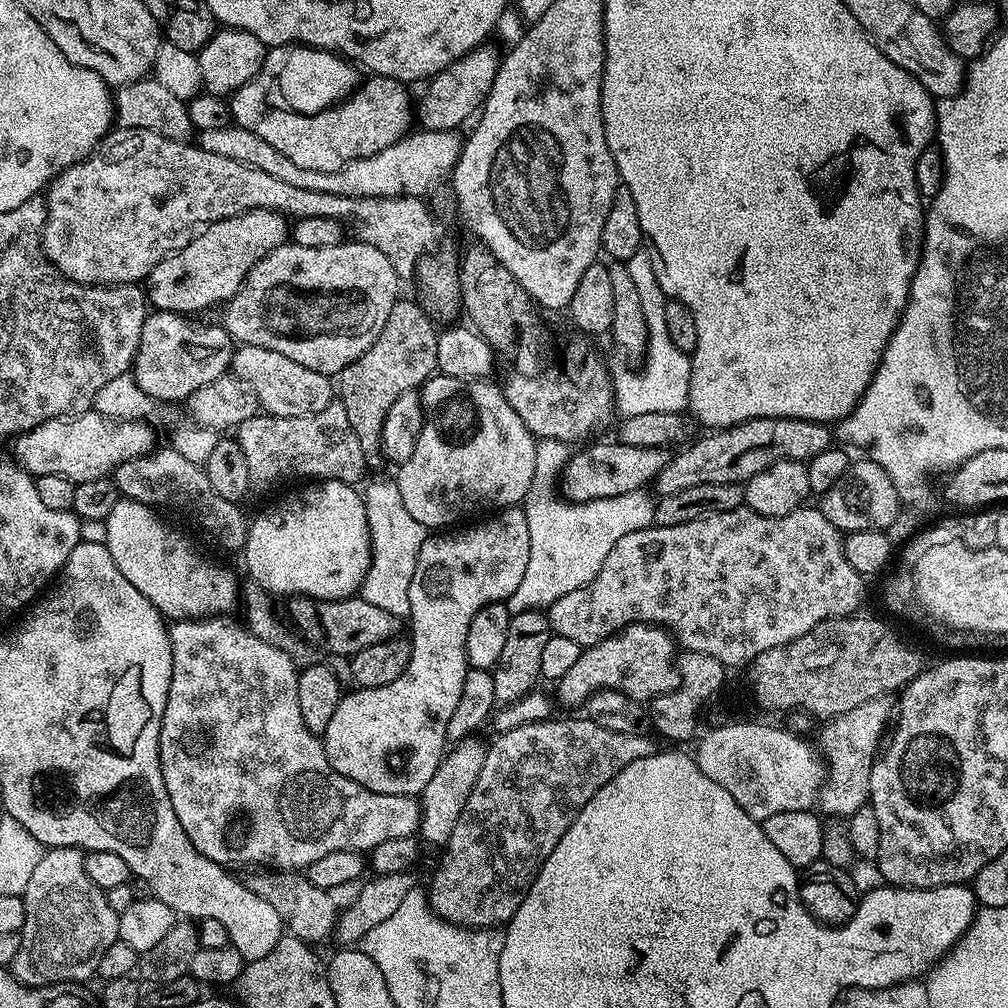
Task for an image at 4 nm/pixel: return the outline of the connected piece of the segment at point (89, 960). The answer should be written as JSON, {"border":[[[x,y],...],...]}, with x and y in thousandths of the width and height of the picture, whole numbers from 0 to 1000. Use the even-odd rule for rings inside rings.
{"border":[[[77,841],[47,842],[34,862],[23,887],[26,915],[20,926],[20,941],[10,957],[10,963],[28,980],[43,980],[46,976],[78,976],[95,968],[101,946],[119,932],[119,906],[109,899],[106,888],[85,867],[83,845]]]}

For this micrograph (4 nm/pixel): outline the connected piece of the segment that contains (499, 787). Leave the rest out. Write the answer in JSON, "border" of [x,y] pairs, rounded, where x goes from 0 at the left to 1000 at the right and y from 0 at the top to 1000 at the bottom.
{"border":[[[545,712],[536,714],[534,717],[514,720],[510,724],[502,724],[491,731],[493,734],[489,738],[483,739],[484,747],[482,756],[478,756],[478,768],[474,768],[474,776],[470,776],[470,784],[466,784],[466,788],[462,792],[462,800],[458,800],[458,808],[454,808],[454,815],[450,815],[450,827],[446,827],[444,836],[439,842],[440,850],[438,851],[437,858],[434,859],[433,866],[429,869],[429,878],[423,881],[426,899],[442,915],[452,917],[455,921],[496,921],[503,918],[504,914],[510,911],[514,899],[518,899],[518,891],[522,891],[522,887],[526,883],[534,863],[542,855],[546,843],[550,843],[550,839],[554,839],[558,827],[562,827],[562,823],[567,818],[569,812],[577,804],[577,800],[581,800],[581,796],[585,796],[585,792],[589,788],[593,788],[593,784],[597,784],[597,780],[601,780],[601,776],[605,776],[605,772],[609,772],[618,762],[625,760],[625,756],[631,756],[633,752],[645,752],[653,744],[653,738],[635,726],[613,728],[609,724],[601,724],[597,720],[589,720],[589,716],[585,716],[581,712],[575,712],[575,714],[552,713]]]}

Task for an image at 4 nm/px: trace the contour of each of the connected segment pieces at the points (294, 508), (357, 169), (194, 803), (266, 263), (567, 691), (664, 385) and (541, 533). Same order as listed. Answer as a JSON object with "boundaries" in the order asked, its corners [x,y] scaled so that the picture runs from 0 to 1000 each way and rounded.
{"boundaries":[[[[334,476],[306,478],[303,484],[282,492],[271,504],[249,513],[240,545],[242,560],[251,576],[275,592],[304,591],[312,595],[341,595],[356,584],[365,564],[368,540],[360,491],[350,481]]],[[[233,125],[199,131],[196,143],[208,153],[232,157],[232,161],[240,161],[252,169],[261,169],[263,173],[268,173],[268,177],[276,177],[276,181],[285,181],[287,185],[296,185],[296,188],[312,188],[319,192],[335,192],[360,198],[381,198],[390,194],[420,195],[421,190],[428,188],[429,183],[438,175],[443,176],[452,166],[452,158],[456,155],[458,146],[457,136],[452,134],[448,129],[409,129],[395,141],[383,145],[383,149],[375,149],[375,153],[367,153],[363,157],[348,159],[335,165],[333,169],[304,169],[293,161],[288,161],[288,157],[284,157],[280,149],[272,149],[272,145],[264,141],[264,137],[256,137],[256,133]]],[[[204,610],[201,613],[173,615],[167,619],[169,649],[171,650],[171,672],[167,682],[165,704],[161,708],[161,720],[159,721],[159,763],[161,764],[161,772],[165,776],[165,788],[169,788],[169,800],[173,804],[173,808],[177,808],[177,815],[181,815],[181,823],[185,823],[185,831],[188,831],[188,835],[200,847],[204,847],[204,851],[216,855],[221,861],[227,863],[238,863],[234,861],[242,861],[245,857],[258,857],[254,859],[261,859],[266,863],[305,863],[309,857],[315,855],[315,851],[321,850],[322,847],[331,847],[331,843],[347,843],[348,845],[365,847],[368,846],[371,839],[379,839],[379,835],[387,835],[391,831],[403,831],[404,829],[412,830],[417,820],[416,793],[412,790],[400,790],[399,788],[375,788],[371,784],[363,784],[363,780],[359,780],[355,776],[335,768],[335,764],[331,764],[331,760],[327,760],[327,756],[323,752],[318,731],[314,727],[308,725],[304,720],[304,716],[300,716],[300,704],[296,701],[296,663],[295,660],[290,660],[289,653],[285,651],[287,648],[281,643],[276,643],[274,640],[256,633],[252,628],[247,627],[241,618],[233,619],[232,616],[226,614],[230,613]]],[[[283,240],[261,254],[247,267],[238,287],[225,299],[221,307],[222,328],[235,342],[247,341],[261,343],[263,347],[276,347],[276,351],[308,367],[315,367],[326,375],[332,374],[373,338],[373,333],[383,319],[383,312],[387,312],[395,297],[395,275],[387,256],[366,242],[345,241],[309,246]]],[[[623,619],[610,631],[602,631],[597,637],[582,640],[576,646],[573,657],[569,657],[569,661],[565,661],[565,665],[562,665],[562,669],[558,669],[558,673],[551,676],[551,693],[556,693],[563,702],[569,701],[570,698],[572,701],[578,699],[590,687],[604,683],[621,688],[626,694],[646,696],[657,688],[667,687],[675,679],[675,671],[671,665],[672,650],[673,640],[662,623],[657,623],[654,619]]],[[[636,248],[621,259],[625,276],[629,276],[629,284],[633,284],[633,292],[637,296],[639,315],[643,324],[643,340],[638,350],[639,366],[630,369],[627,365],[615,365],[606,370],[607,395],[609,405],[616,414],[629,411],[645,411],[646,409],[675,409],[683,399],[683,371],[685,357],[661,331],[659,304],[661,295],[653,280],[647,274],[647,259],[642,249]]],[[[550,484],[544,488],[536,488],[536,520],[528,520],[528,512],[523,512],[525,546],[522,567],[510,589],[504,591],[500,596],[505,610],[542,603],[554,593],[558,593],[559,589],[584,579],[591,572],[597,558],[600,557],[601,550],[608,545],[614,534],[620,533],[623,529],[646,523],[650,519],[650,499],[648,493],[645,494],[641,489],[642,487],[633,485],[603,494],[573,499],[554,493],[551,491]]]]}

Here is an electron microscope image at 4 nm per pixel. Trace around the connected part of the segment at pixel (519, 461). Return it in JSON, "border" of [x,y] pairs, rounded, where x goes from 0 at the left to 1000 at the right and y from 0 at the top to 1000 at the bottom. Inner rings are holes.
{"border":[[[430,371],[416,382],[421,417],[417,420],[417,430],[410,440],[407,454],[396,461],[394,468],[397,469],[392,469],[391,475],[395,490],[399,490],[399,502],[403,502],[411,518],[419,518],[422,525],[440,526],[451,521],[448,519],[459,512],[515,501],[527,486],[533,434],[520,422],[518,415],[514,415],[500,393],[497,382],[488,379],[484,375],[459,377]]]}

